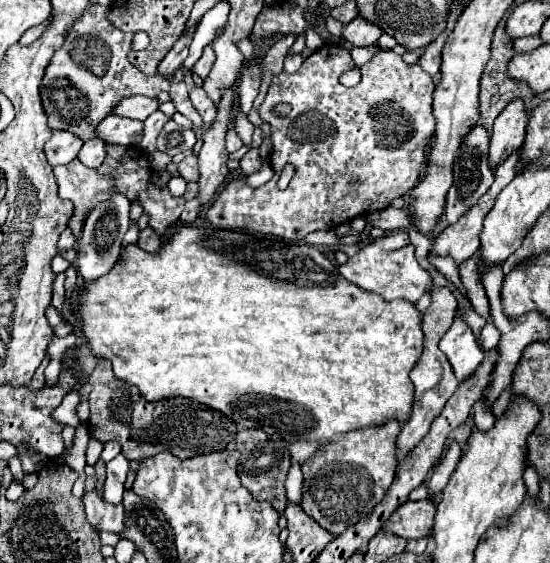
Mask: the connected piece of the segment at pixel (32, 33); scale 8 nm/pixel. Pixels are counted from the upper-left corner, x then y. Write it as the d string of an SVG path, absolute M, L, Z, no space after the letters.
M43 22L43 24L39 24L39 26L33 26L33 28L29 28L23 36L21 36L21 40L19 40L19 44L31 44L31 42L35 42L37 38L39 38L39 34L43 34L43 30L47 28L47 24Z

